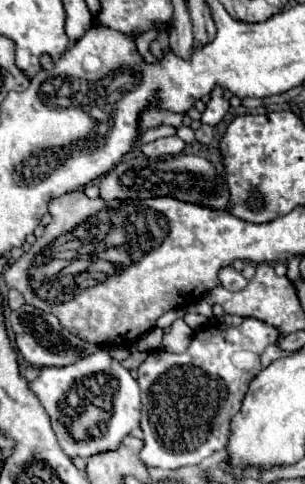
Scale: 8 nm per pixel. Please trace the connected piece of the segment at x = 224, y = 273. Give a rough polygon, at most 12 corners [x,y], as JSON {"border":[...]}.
{"border":[[231,266],[221,270],[221,286],[239,292],[247,286],[241,272]]}

